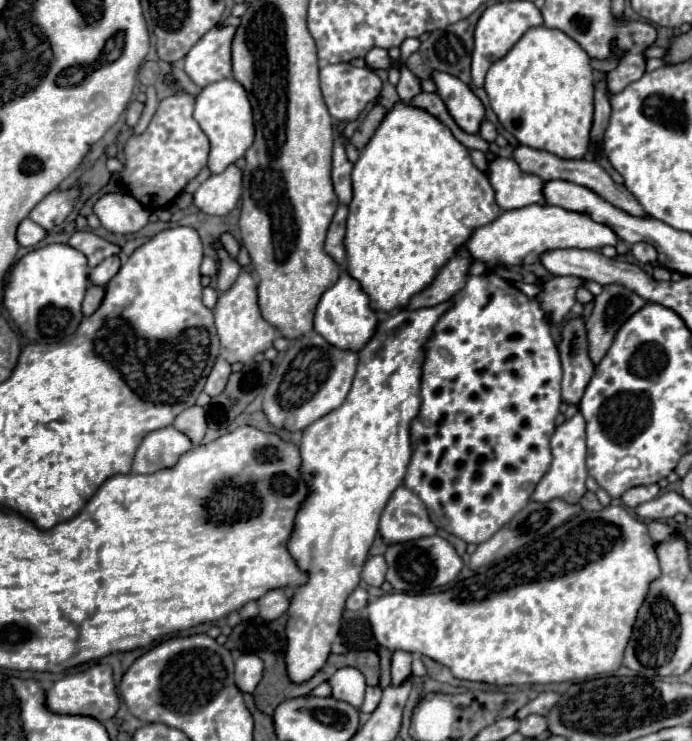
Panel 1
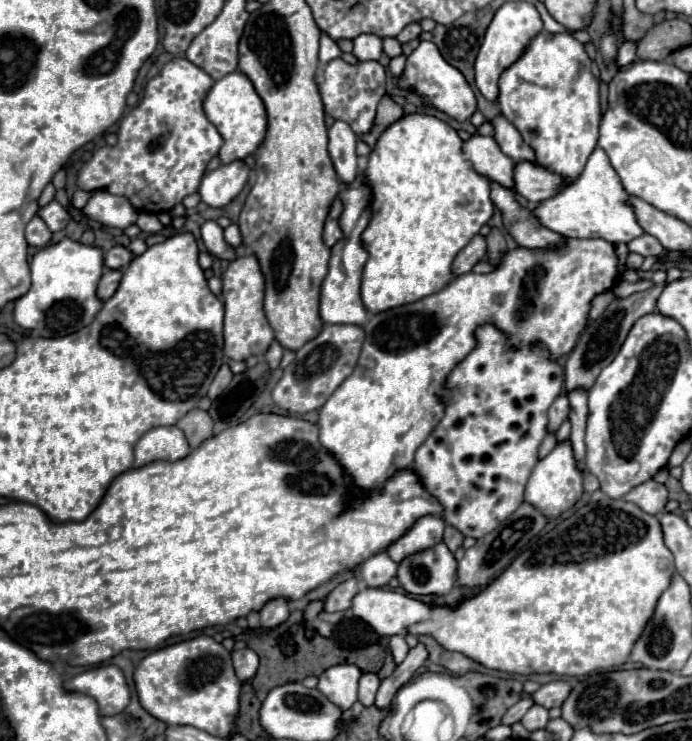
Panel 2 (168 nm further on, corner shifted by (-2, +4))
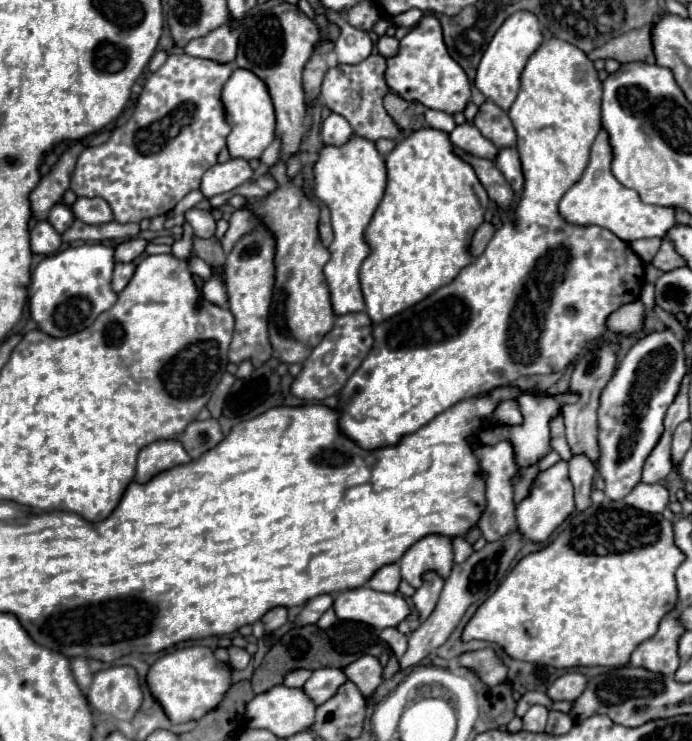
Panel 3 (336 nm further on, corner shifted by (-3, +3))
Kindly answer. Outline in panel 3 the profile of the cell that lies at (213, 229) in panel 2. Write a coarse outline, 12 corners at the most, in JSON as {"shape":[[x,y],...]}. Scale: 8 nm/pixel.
{"shape":[[191,208],[185,220],[199,238],[215,234],[211,212]]}

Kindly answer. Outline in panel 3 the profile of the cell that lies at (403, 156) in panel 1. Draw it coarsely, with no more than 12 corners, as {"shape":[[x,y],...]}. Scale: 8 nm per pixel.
{"shape":[[449,134],[387,156],[359,270],[375,324],[473,260],[489,204]]}

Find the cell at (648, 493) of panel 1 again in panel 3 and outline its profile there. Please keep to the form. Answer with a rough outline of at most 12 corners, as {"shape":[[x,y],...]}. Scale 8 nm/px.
{"shape":[[639,482],[625,504],[643,512],[663,512],[669,492],[663,484]]}

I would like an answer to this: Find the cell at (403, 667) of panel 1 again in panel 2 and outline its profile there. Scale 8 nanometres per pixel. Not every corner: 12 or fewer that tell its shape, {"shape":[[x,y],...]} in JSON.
{"shape":[[390,637],[390,651],[396,665],[408,655],[404,637]]}

